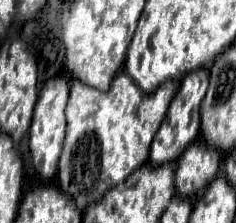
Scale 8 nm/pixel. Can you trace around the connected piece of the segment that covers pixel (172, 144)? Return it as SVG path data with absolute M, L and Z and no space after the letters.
M198 68L198 72L190 72L190 76L184 76L178 84L178 92L174 94L166 118L162 120L152 146L150 146L150 164L162 164L162 162L174 162L178 160L182 148L186 148L186 144L192 144L198 134L200 134L200 104L202 98L206 94L208 88L208 70L206 68Z

